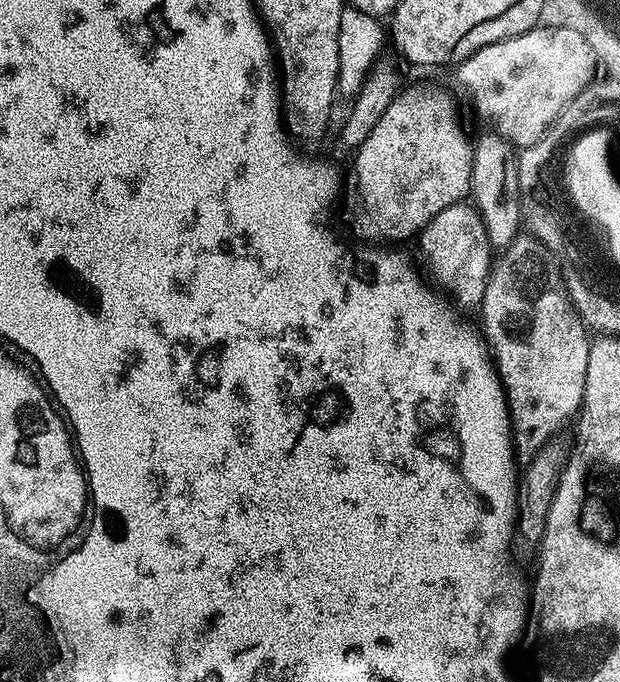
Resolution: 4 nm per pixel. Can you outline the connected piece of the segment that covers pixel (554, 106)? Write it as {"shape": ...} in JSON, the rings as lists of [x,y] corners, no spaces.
{"shape":[[[537,26],[531,28],[528,32],[523,32],[517,36],[511,36],[505,40],[499,40],[493,44],[487,44],[477,50],[472,56],[467,56],[466,59],[460,61],[459,64],[455,65],[454,72],[456,72],[456,80],[464,87],[464,92],[468,95],[468,100],[472,103],[472,108],[489,124],[491,131],[495,135],[501,136],[502,139],[507,140],[509,144],[515,146],[517,149],[528,148],[534,143],[538,143],[542,138],[542,134],[550,127],[550,125],[556,121],[559,116],[562,106],[569,104],[576,95],[578,95],[582,89],[589,87],[593,82],[592,75],[595,74],[596,68],[598,69],[598,61],[596,55],[592,50],[593,41],[589,39],[585,33],[574,29],[568,28],[553,28],[545,26]]]}

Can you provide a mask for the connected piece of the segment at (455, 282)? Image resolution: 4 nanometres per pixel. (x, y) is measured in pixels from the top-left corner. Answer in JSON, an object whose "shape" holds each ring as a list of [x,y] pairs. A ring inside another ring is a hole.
{"shape":[[[460,201],[444,208],[422,229],[418,241],[420,256],[433,280],[462,307],[479,307],[485,296],[488,277],[491,276],[494,250],[486,234],[485,223],[475,207],[471,203]]]}

